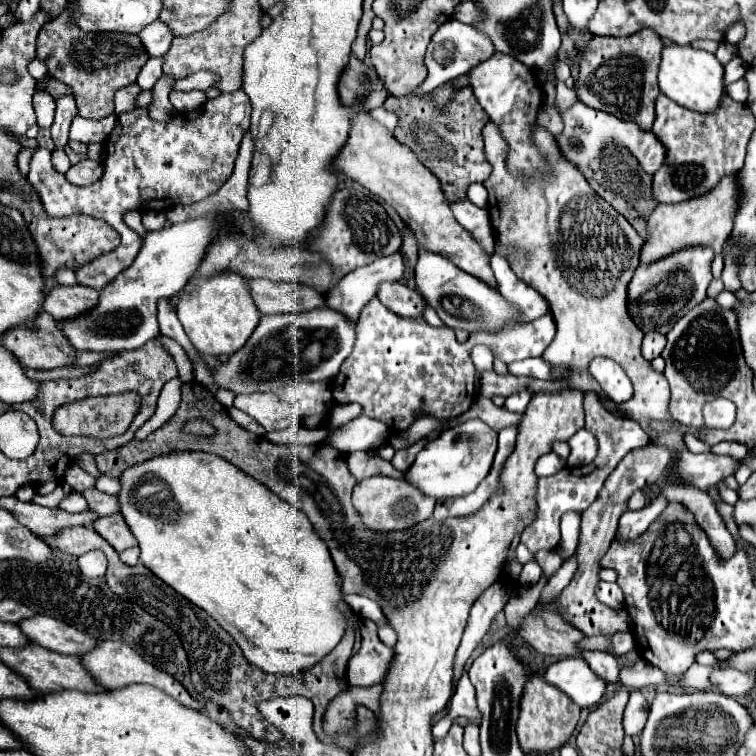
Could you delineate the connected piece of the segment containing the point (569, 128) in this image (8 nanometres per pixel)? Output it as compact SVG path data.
M580 101L574 103L570 111L564 111L562 117L564 117L564 133L560 133L556 141L564 157L580 169L588 167L592 159L600 157L600 151L604 149L606 143L622 143L626 149L632 151L632 155L640 161L644 171L650 175L654 175L660 169L660 165L664 165L666 153L664 153L664 145L660 145L660 139L652 131L640 129L640 125L636 125L634 121L620 121L618 117L612 117L604 111L597 111Z

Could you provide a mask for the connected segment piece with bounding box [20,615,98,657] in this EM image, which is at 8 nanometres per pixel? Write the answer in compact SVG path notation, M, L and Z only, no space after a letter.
M36 615L20 623L20 629L26 633L26 637L50 651L62 653L62 655L84 655L92 651L98 645L98 639L88 637L86 633L78 631L72 625L64 625L58 619L46 617L46 615Z

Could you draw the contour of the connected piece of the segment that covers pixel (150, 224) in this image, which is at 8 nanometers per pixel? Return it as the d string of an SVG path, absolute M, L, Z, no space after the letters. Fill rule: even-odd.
M144 211L142 213L142 225L150 231L158 231L166 225L166 215L162 211Z

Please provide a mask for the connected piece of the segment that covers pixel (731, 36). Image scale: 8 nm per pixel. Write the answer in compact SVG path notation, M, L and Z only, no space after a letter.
M740 22L732 24L732 27L726 31L726 41L733 45L737 45L745 36L746 29Z

